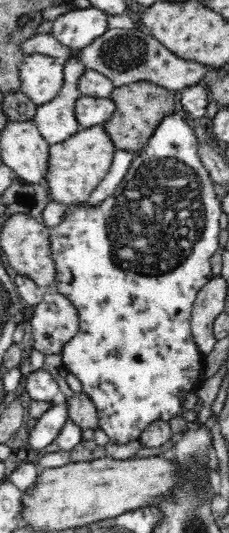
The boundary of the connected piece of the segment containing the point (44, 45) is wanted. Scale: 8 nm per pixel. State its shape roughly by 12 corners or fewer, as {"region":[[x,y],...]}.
{"region":[[143,27],[112,28],[83,49],[52,33],[26,54],[77,60],[114,87],[148,81],[170,92],[212,68],[178,58]]}

